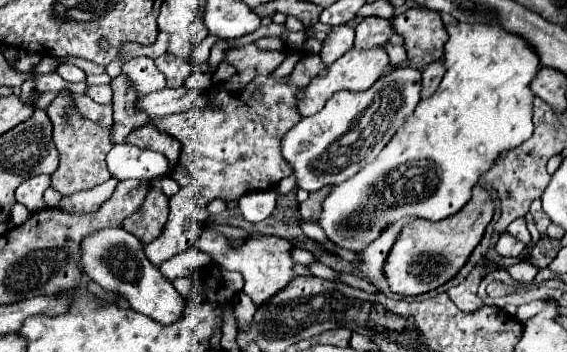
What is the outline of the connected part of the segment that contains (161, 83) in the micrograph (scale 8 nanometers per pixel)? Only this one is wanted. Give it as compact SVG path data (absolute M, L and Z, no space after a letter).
M136 57L124 63L122 71L132 79L134 87L138 89L138 95L142 93L152 93L154 89L164 89L166 79L164 75L156 69L154 61L148 57Z

